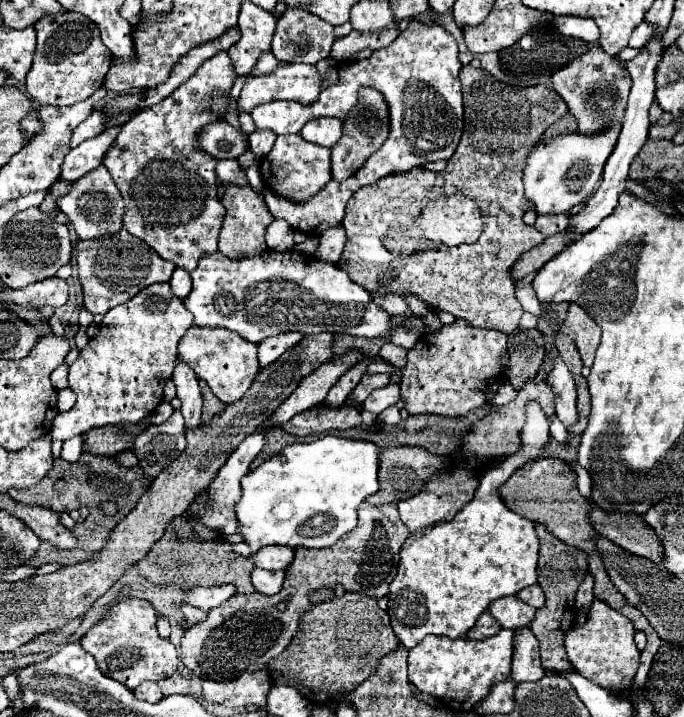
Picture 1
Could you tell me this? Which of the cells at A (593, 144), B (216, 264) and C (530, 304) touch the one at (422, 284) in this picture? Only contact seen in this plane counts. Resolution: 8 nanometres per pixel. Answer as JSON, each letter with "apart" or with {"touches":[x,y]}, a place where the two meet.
{"A":{"touches":[522,176]},"B":{"touches":[353,280]},"C":{"touches":[517,299]}}

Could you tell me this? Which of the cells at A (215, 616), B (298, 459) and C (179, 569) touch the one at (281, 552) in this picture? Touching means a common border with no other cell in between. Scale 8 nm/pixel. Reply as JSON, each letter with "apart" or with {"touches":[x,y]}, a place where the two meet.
{"A":{"touches":[292,560]},"B":{"touches":[275,544]},"C":{"touches":[252,561]}}

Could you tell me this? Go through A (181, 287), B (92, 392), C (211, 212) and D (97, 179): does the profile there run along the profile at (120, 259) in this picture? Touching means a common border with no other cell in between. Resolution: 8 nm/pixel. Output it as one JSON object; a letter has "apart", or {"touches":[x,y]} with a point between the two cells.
{"A":{"touches":[171,274]},"B":{"touches":[134,295]},"C":{"touches":[149,246]},"D":{"touches":[101,236]}}

